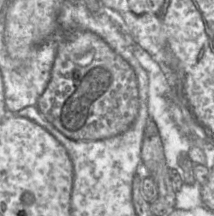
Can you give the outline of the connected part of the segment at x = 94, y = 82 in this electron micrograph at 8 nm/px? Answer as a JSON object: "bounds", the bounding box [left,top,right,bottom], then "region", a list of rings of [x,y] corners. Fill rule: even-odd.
{"bounds":[36,31,138,141],"region":[[[74,31],[59,45],[50,81],[36,106],[68,138],[77,141],[111,138],[127,131],[138,115],[136,74],[100,36],[90,31]]]}

